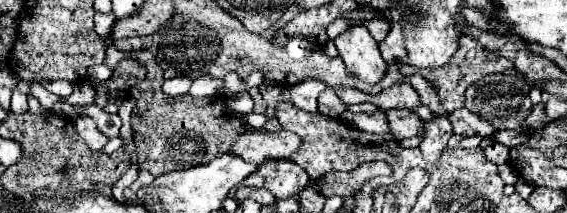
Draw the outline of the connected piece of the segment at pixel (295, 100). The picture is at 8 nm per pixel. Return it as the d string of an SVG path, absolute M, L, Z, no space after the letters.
M307 79L291 89L291 103L311 115L321 115L317 109L317 95L325 89L327 85L317 79Z

